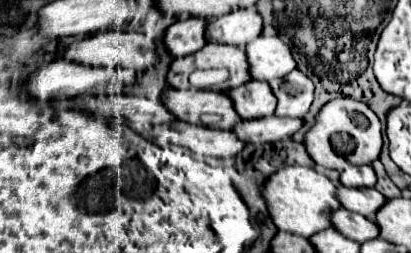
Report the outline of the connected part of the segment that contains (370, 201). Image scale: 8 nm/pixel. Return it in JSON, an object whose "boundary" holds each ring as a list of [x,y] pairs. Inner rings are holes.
{"boundary":[[[338,185],[338,199],[344,209],[360,213],[374,221],[378,209],[386,203],[386,197],[376,189],[346,189]]]}

